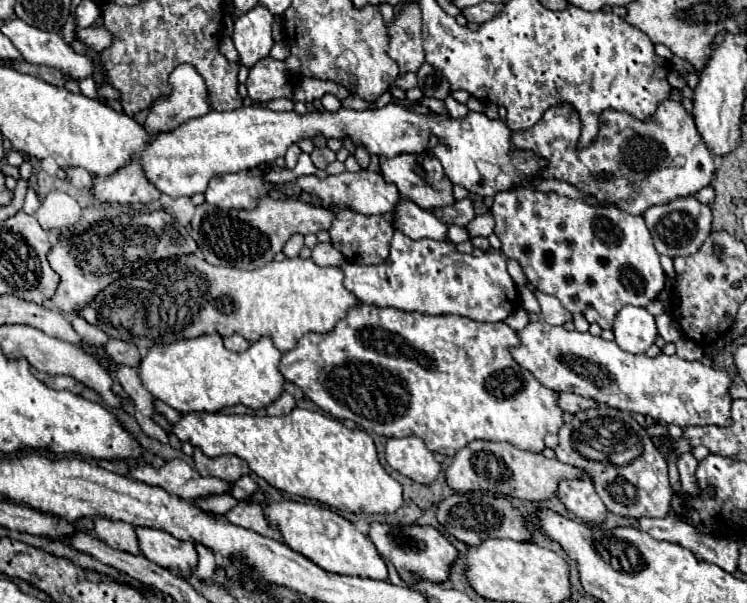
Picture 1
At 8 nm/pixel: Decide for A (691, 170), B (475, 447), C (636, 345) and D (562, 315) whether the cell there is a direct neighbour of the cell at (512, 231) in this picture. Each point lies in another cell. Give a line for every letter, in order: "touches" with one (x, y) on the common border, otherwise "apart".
A: touches (621, 209)
B: apart
C: touches (622, 307)
D: touches (557, 299)

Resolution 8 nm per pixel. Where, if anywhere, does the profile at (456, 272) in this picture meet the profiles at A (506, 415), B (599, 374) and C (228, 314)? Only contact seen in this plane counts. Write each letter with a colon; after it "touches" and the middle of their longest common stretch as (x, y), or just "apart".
A: touches (430, 313)
B: apart
C: touches (345, 286)

